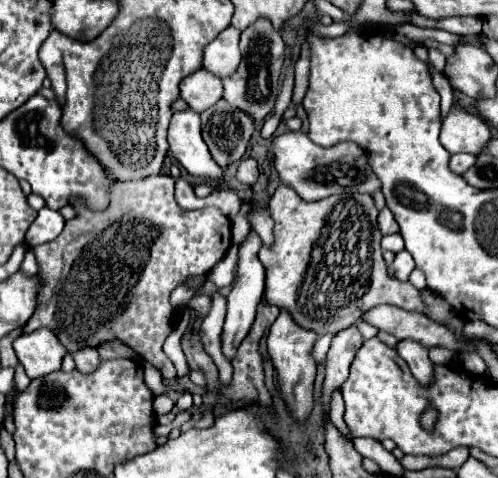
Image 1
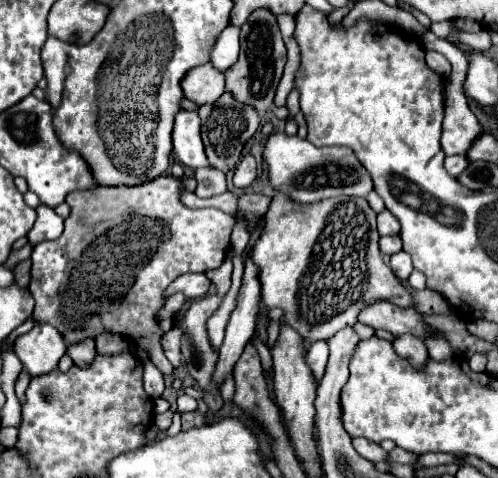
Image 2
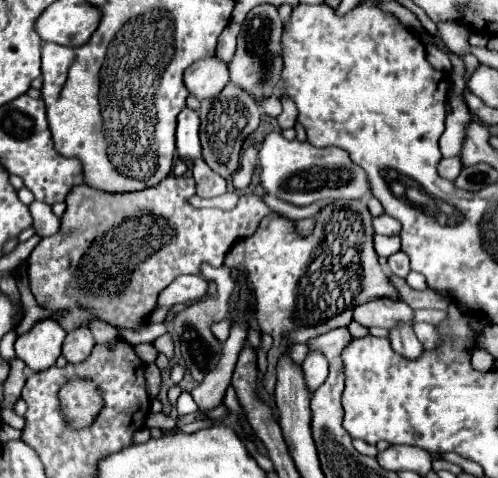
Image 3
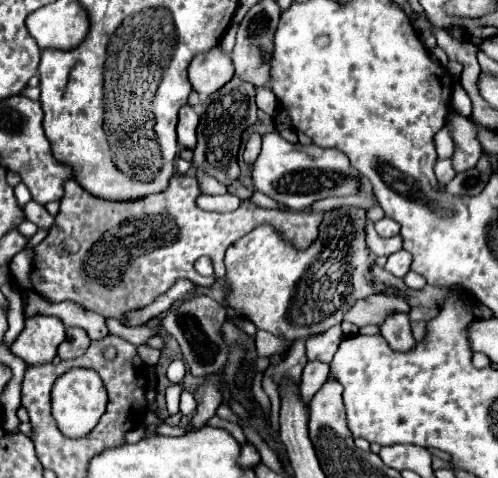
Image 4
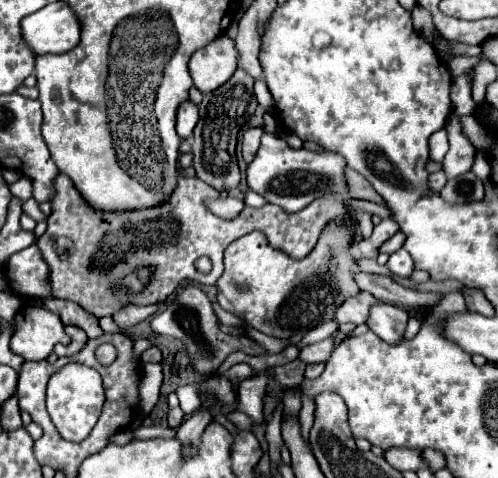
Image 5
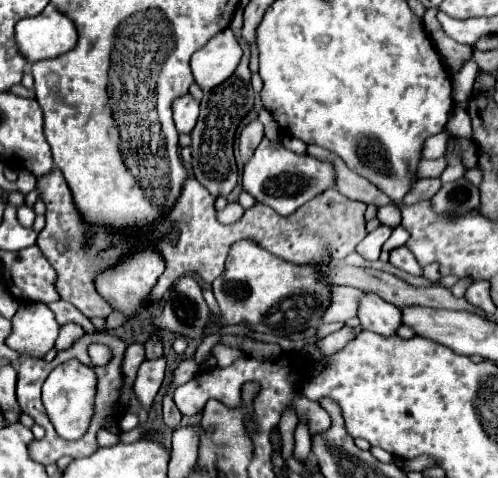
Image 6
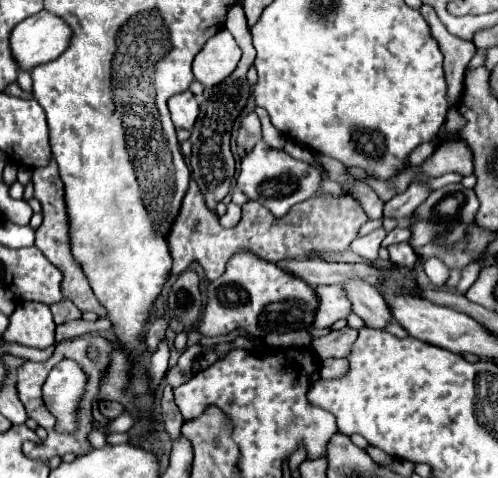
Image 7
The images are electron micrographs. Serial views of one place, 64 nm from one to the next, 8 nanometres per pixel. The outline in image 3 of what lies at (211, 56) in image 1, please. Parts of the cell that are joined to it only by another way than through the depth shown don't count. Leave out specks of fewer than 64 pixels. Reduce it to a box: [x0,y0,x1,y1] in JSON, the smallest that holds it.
[216,22,240,62]

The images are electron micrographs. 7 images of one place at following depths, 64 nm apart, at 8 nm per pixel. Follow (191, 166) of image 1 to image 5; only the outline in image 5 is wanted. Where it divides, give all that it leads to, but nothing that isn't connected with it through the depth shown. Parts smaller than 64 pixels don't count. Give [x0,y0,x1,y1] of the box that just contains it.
[176,100,198,138]

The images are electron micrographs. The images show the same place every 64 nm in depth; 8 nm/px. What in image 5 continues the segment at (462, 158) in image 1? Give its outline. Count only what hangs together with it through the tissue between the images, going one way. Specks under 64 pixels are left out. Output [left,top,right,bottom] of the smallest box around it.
[428,170,446,192]

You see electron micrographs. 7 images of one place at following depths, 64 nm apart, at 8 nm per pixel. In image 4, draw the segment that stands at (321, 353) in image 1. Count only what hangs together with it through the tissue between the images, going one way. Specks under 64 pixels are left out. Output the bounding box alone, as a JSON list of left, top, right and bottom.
[300,362,328,410]

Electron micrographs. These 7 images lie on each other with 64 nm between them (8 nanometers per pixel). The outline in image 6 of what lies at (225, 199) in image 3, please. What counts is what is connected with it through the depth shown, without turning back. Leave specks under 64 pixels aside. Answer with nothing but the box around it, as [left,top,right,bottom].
[218,202,244,224]

